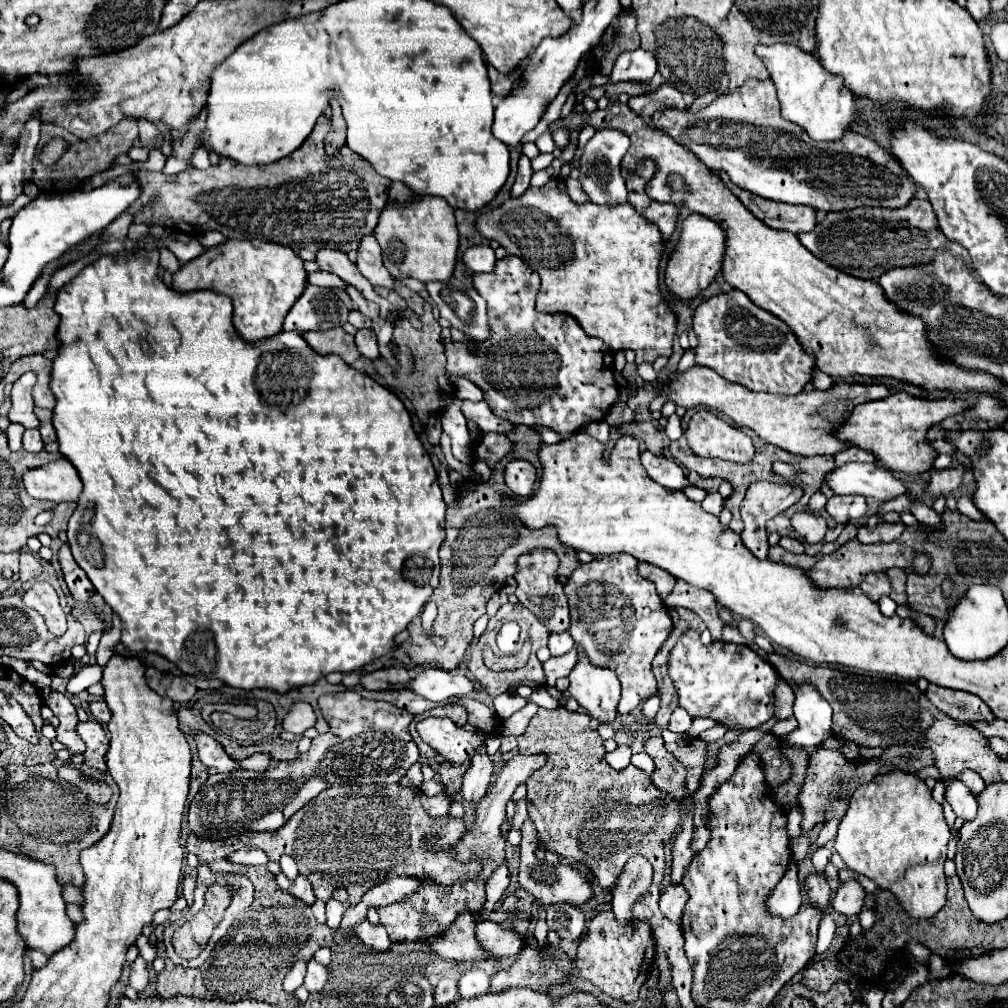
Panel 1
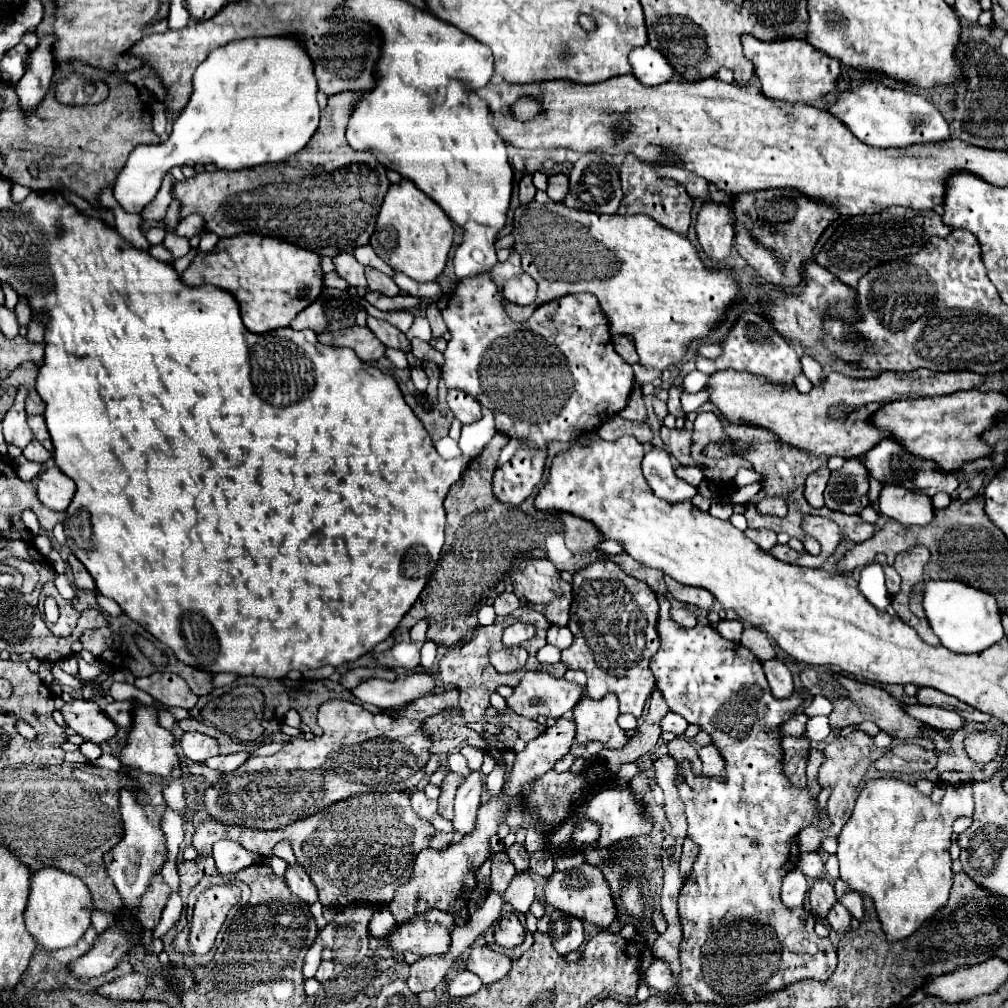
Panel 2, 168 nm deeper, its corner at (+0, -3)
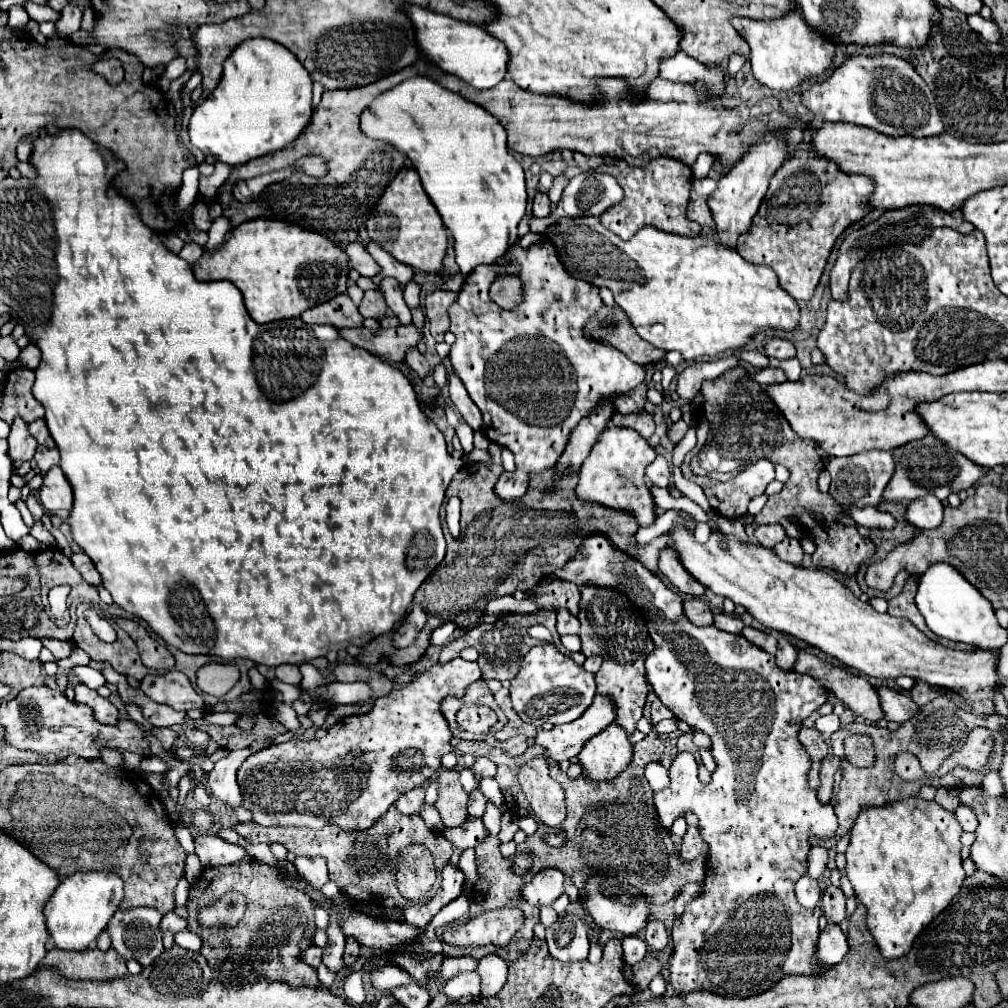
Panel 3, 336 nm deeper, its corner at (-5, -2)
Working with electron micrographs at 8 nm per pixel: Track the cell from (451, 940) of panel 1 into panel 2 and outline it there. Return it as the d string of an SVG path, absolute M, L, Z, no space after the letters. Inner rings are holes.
M428 911L424 915L418 915L416 919L412 919L412 923L404 923L402 927L398 927L392 935L390 935L390 945L396 951L412 951L420 957L426 955L444 955L450 951L452 945L452 931L456 929L456 919L450 913L444 911Z

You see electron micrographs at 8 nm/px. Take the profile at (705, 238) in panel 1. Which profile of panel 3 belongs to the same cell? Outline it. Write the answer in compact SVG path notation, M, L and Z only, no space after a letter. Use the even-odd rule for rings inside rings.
M777 130L775 138L773 138L773 134L765 134L765 138L761 138L757 144L753 144L749 148L749 152L743 154L743 158L717 182L717 190L709 198L709 208L717 222L717 234L719 234L721 244L735 248L737 238L741 234L745 234L745 230L749 230L751 220L757 214L761 200L765 198L769 180L781 168L781 164L789 158L785 144L787 142L785 142L781 130Z

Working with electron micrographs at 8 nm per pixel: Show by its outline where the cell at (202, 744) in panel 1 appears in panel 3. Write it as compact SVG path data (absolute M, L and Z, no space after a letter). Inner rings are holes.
M187 728L187 730L185 730L185 736L187 736L187 738L189 738L189 742L191 742L191 744L195 744L195 746L207 746L207 744L209 744L209 740L211 740L205 732L195 730L195 728Z

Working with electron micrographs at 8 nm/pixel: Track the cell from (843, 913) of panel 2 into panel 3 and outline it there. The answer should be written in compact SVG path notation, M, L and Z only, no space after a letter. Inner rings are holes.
M829 924L825 930L821 930L817 942L817 958L823 968L837 966L847 954L847 950L847 938L837 924Z

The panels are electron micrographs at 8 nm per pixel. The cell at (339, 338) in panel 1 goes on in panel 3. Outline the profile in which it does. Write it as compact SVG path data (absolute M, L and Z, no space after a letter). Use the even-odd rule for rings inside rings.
M397 326L397 328L379 328L375 332L361 328L361 330L341 330L341 336L355 346L365 348L367 352L381 356L391 362L401 362L407 350L415 348L417 342L423 338L423 332L415 326Z

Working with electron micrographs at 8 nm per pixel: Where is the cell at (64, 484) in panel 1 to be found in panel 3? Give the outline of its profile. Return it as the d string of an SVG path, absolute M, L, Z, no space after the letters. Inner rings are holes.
M53 466L45 476L43 476L43 486L39 490L39 502L43 504L45 510L71 510L73 506L73 492L71 486L61 472L59 466Z

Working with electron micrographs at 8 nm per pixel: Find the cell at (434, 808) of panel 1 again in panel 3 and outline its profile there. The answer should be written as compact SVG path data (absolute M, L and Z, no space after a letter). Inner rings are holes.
M413 788L409 792L405 792L397 802L395 802L395 808L403 814L417 814L421 810L421 806L425 804L423 802L425 798L425 790L423 788Z

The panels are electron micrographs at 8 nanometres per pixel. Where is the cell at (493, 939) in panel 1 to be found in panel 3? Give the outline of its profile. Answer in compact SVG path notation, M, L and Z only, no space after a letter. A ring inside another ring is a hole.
M495 954L481 958L477 972L481 976L481 996L485 998L497 996L507 982L507 962Z

